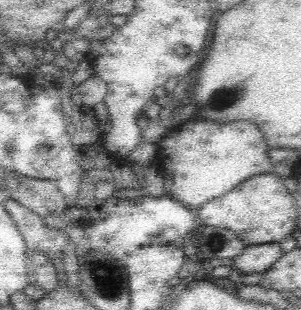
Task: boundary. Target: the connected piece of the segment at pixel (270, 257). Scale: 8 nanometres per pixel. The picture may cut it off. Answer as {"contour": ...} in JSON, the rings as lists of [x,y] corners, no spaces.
{"contour":[[[279,243],[248,245],[234,259],[231,269],[237,276],[252,275],[252,273],[263,274],[264,271],[268,271],[268,267],[272,267],[280,259],[283,253],[284,250],[280,248]]]}

